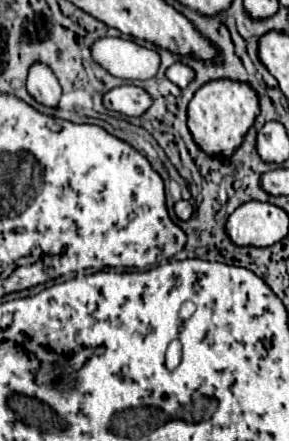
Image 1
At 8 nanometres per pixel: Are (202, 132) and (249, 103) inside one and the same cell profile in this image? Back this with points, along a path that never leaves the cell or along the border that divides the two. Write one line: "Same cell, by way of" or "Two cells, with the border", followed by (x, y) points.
Same cell, by way of (206, 137), (242, 124)

